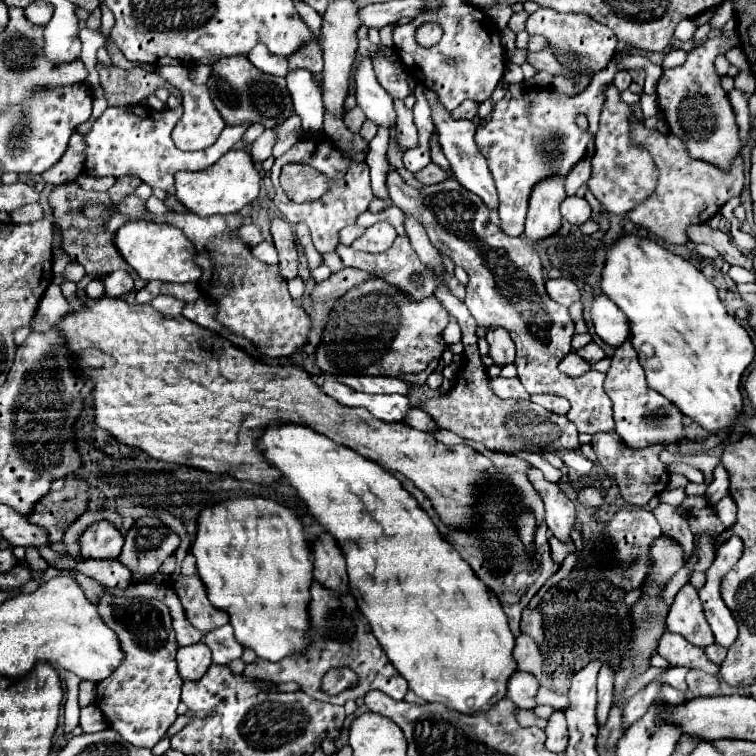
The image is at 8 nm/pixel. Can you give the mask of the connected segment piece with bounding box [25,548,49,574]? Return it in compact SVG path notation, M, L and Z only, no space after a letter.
M27 548L25 558L27 558L29 566L31 566L35 572L39 572L39 574L43 572L43 568L49 568L47 560L43 560L43 558L41 558L41 554L39 554L39 550L37 550L37 548Z

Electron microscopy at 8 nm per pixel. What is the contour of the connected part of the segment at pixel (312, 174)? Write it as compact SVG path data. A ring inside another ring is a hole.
M285 164L281 170L281 186L293 202L319 200L335 180L309 164Z

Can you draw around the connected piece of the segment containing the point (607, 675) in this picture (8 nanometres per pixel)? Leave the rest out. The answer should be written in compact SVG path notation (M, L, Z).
M603 664L597 678L597 724L607 720L607 714L613 704L613 668L611 664Z

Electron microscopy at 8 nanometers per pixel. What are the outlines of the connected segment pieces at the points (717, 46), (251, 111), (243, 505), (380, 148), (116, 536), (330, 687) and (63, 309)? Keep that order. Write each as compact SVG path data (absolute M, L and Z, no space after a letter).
M715 36L699 42L689 54L683 66L665 70L657 84L657 102L659 112L669 124L673 136L683 140L687 152L695 160L709 162L721 170L729 170L733 160L741 152L739 126L735 122L735 112L729 102L727 92L721 86L721 78L715 72L715 58L727 54L733 46L725 36Z
M245 56L239 58L223 58L223 62L217 62L213 66L211 78L207 82L211 90L213 104L217 106L223 120L231 126L245 124L245 122L259 122L265 128L273 128L277 124L283 124L293 114L293 102L285 84L285 78L269 76L251 66Z
M231 496L225 502L205 506L197 516L197 536L195 536L195 542L191 546L191 554L197 558L197 572L203 580L203 584L207 586L207 596L209 596L211 604L229 614L229 622L235 630L235 638L243 646L253 648L259 658L265 658L271 662L277 662L277 660L285 658L287 654L293 654L293 652L305 648L305 644L307 644L305 638L307 638L307 628L309 628L307 626L307 606L309 606L309 584L313 580L313 574L311 574L313 562L311 562L311 546L309 546L309 540L305 538L303 524L299 522L299 518L295 516L293 510L289 510L287 506L283 506L271 498L261 498L261 496Z
M379 126L377 136L369 142L369 152L367 152L367 164L371 168L371 188L373 196L387 200L387 174L391 170L389 160L387 160L387 148L389 148L389 128Z
M111 522L91 524L79 538L83 560L115 560L123 548L123 536Z
M333 670L323 678L323 690L329 694L337 694L355 684L357 684L357 676L351 670Z
M55 284L49 286L49 288L45 290L41 302L39 302L39 312L47 318L47 322L57 324L59 318L61 318L63 314L67 314L69 310L71 310L71 306L69 306L69 302L63 298L61 288L55 286Z

